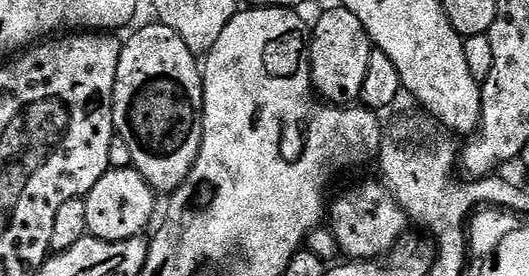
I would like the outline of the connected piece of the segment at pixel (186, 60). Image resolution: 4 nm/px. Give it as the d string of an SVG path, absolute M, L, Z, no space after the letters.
M151 21L146 27L139 28L129 40L126 38L122 42L113 94L113 129L116 138L127 141L132 170L138 171L158 196L172 195L191 173L201 148L204 112L205 80L198 56L193 55L175 29Z

